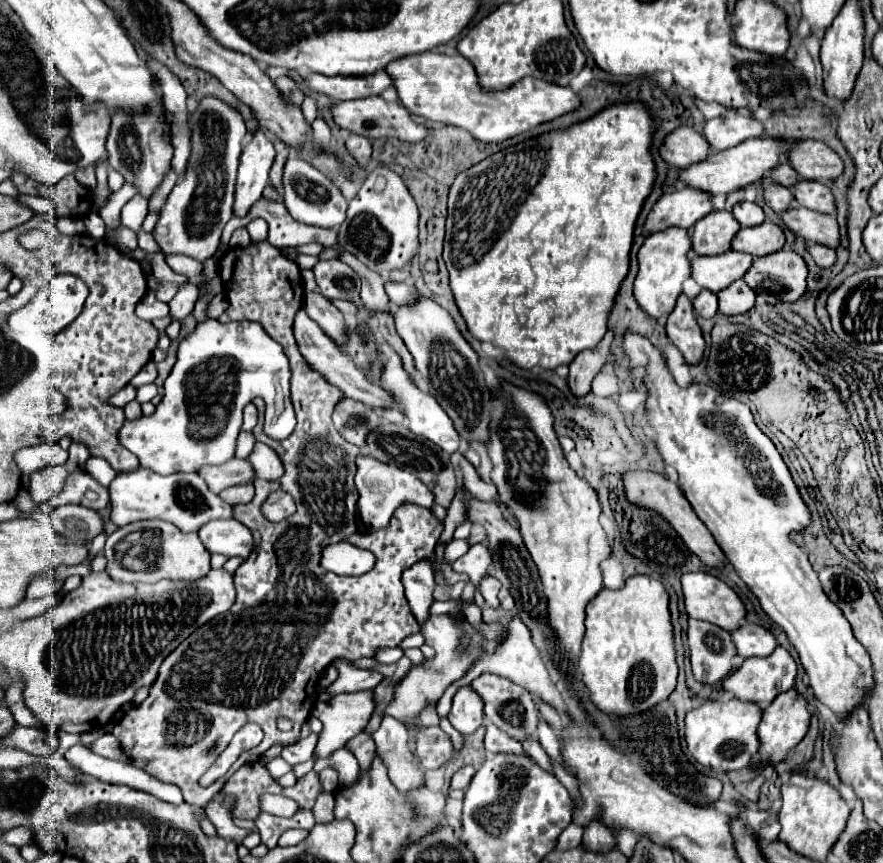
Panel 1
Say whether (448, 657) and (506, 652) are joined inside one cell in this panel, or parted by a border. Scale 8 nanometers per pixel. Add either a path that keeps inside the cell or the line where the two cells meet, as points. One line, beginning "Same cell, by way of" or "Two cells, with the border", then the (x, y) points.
Two cells, with the border (449, 685), (457, 682), (457, 679), (461, 679), (470, 669), (472, 662), (488, 654), (488, 652), (493, 652), (498, 647), (498, 644)

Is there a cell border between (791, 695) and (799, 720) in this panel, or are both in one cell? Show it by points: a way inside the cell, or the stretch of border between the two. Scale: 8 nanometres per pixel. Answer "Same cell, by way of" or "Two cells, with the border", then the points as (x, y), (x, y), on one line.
Same cell, by way of (787, 710)

